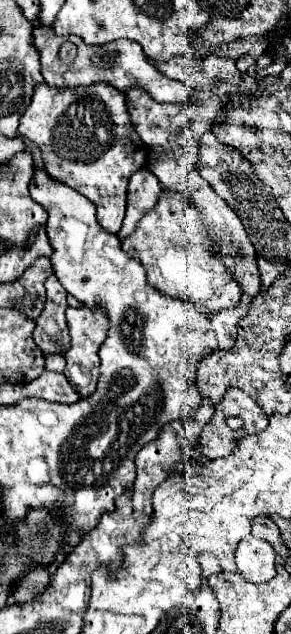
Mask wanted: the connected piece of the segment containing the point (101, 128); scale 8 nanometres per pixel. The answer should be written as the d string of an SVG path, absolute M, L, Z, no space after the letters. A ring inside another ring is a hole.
M42 83L36 85L32 103L24 111L18 131L40 147L49 176L90 199L98 207L98 223L106 231L118 233L124 221L130 175L148 161L148 149L130 121L126 95L108 83L76 89L58 89ZM54 131L64 131L64 141L60 141Z

